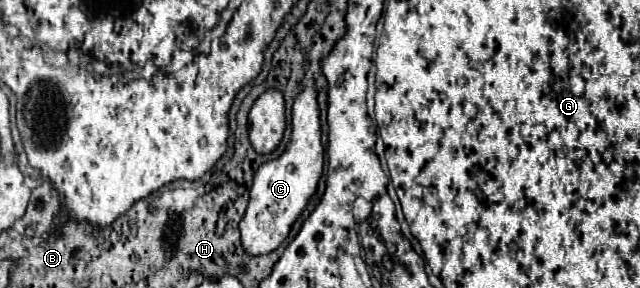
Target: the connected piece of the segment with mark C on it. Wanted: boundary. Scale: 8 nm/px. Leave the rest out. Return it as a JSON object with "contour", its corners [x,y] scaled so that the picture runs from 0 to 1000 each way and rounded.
{"contour":[[[477,278],[470,326],[461,340],[455,438],[461,444],[445,528],[433,556],[420,556],[402,583],[395,646],[389,660],[386,729],[373,771],[377,854],[389,889],[420,882],[448,826],[458,771],[480,715],[502,618],[505,500],[502,500],[502,424],[498,424],[498,375],[492,347],[489,278]]]}

